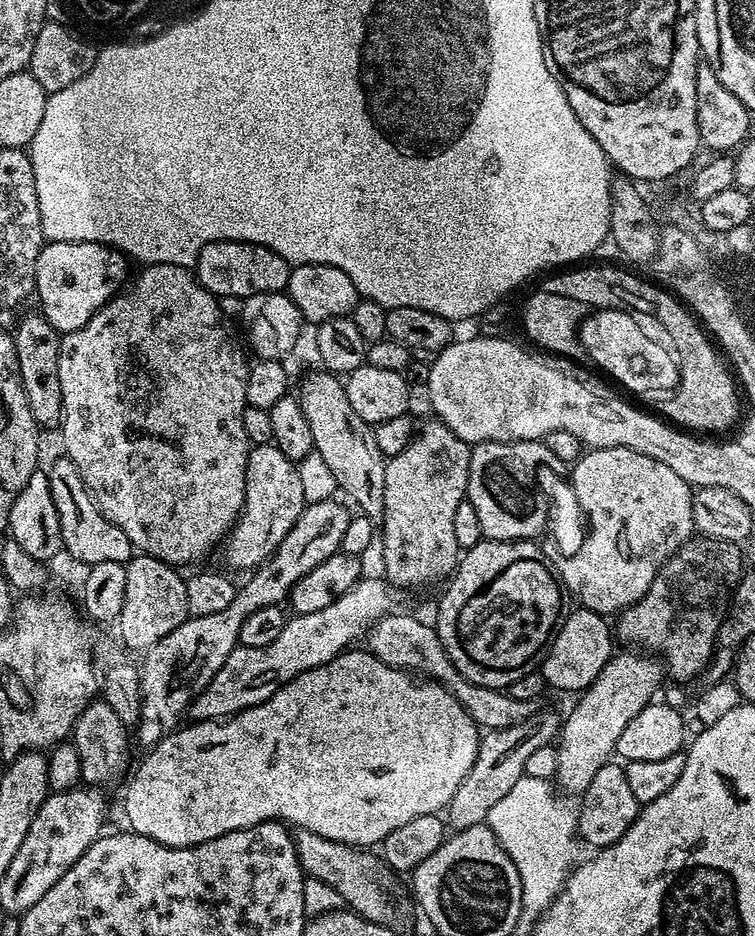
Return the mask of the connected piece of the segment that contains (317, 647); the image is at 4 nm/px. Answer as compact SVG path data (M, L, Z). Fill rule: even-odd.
M360 579L350 590L346 590L346 594L342 594L342 598L330 602L326 610L314 610L314 614L293 615L285 619L282 634L278 634L270 646L238 646L230 658L222 662L222 670L214 674L210 686L196 696L190 709L191 719L196 722L219 720L241 712L243 708L258 706L286 686L286 682L298 678L298 674L314 670L349 651L359 636L361 639L368 629L401 607L401 593L387 579L379 579Z

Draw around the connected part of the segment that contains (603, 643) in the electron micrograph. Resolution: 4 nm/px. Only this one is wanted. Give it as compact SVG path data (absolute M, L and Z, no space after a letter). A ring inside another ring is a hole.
M573 608L573 612L571 609L560 624L558 638L554 638L554 646L550 646L546 654L542 671L544 683L549 689L579 694L594 682L594 678L598 678L598 674L602 674L606 662L614 654L614 632L605 617L588 608Z

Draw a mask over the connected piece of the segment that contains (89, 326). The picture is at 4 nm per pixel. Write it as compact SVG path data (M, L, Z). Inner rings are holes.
M152 262L139 269L140 273L123 290L107 300L103 306L82 326L61 335L58 350L58 382L62 385L62 418L58 435L64 439L63 455L69 456L78 466L78 474L95 500L98 510L126 538L130 538L137 553L153 556L173 566L192 564L204 560L227 537L244 508L246 494L246 462L250 445L242 426L242 414L246 407L246 378L250 360L244 357L246 348L236 341L232 324L219 309L217 297L213 296L196 280L188 268L174 266L170 262Z

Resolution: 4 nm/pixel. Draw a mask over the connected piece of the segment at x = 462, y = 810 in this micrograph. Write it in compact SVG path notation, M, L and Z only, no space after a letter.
M537 710L530 718L518 722L518 726L485 731L480 738L478 758L474 758L474 766L470 766L470 774L462 778L462 786L454 790L454 798L447 806L446 816L450 824L452 819L451 827L459 830L485 823L490 810L494 810L494 806L498 806L506 794L517 791L525 777L526 762L531 752L557 739L561 723L561 713Z

